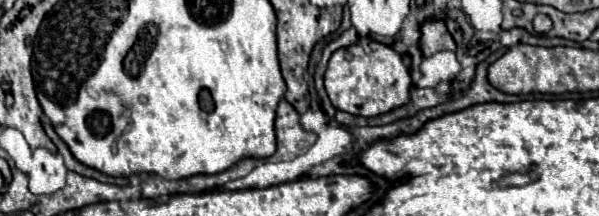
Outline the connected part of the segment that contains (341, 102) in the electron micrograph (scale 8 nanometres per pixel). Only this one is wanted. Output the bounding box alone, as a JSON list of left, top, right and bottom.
[324,41,411,117]

